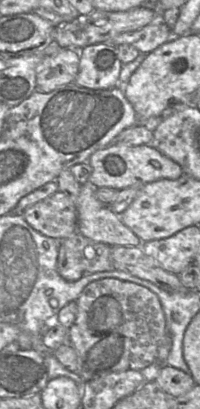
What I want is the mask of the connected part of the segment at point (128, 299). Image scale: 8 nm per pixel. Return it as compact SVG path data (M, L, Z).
M104 278L88 284L76 303L77 315L68 330L68 342L76 351L79 365L76 374L84 383L112 372L141 371L157 361L159 346L168 329L161 302L155 293L133 282Z

